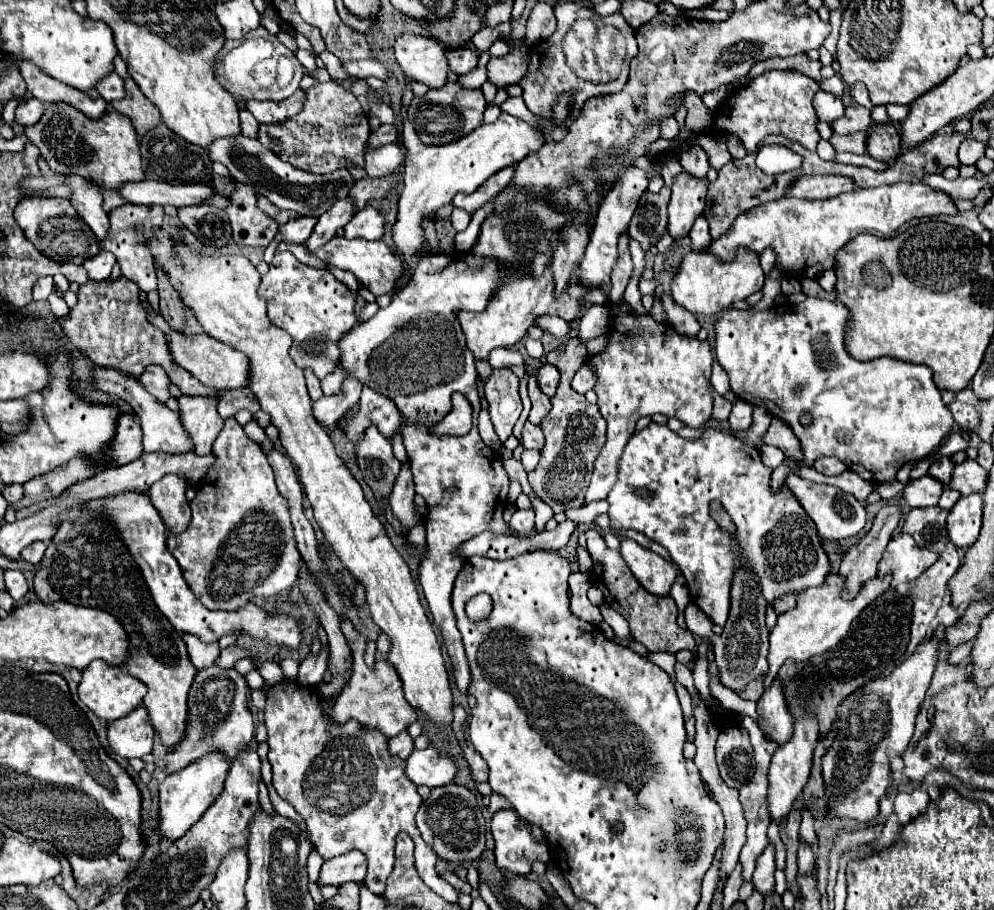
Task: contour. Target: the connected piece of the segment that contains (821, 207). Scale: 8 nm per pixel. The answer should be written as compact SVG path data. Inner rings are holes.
M896 183L856 189L852 193L822 201L784 197L780 201L770 201L750 209L748 213L740 213L728 233L712 241L708 251L712 251L722 261L730 261L734 259L734 251L740 245L756 253L762 253L764 247L772 247L776 251L776 263L784 273L790 271L788 275L794 273L800 277L816 277L816 273L834 269L834 253L860 233L892 237L896 227L912 219L958 213L960 211L948 193L930 189L924 183Z

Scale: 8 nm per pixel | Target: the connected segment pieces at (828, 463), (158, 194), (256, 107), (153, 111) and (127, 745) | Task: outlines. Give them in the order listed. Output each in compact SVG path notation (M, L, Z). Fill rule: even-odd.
M822 457L820 461L814 461L814 469L824 475L840 475L846 465L842 461L836 461L834 457Z
M140 181L128 183L120 189L120 195L134 205L172 205L172 207L190 207L206 203L206 199L214 197L216 191L208 185L168 185L158 181Z
M300 89L284 99L284 101L246 101L246 109L258 119L258 123L262 125L274 125L274 123L282 123L288 117L298 115L304 109L306 103L306 93L302 93Z
M132 77L124 79L124 91L126 97L120 101L112 101L110 105L118 111L124 113L126 117L132 119L134 129L138 131L138 135L142 137L144 133L148 133L148 129L156 127L160 123L160 113L158 109L144 97L144 93L138 89L138 85L134 83Z
M136 707L128 715L108 725L108 741L116 755L132 759L152 753L154 727L144 707Z

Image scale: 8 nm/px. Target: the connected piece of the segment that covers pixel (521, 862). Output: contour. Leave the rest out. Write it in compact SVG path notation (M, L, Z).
M498 811L498 813L494 813L490 829L492 829L492 835L494 835L494 843L496 843L494 855L496 855L498 869L508 869L508 871L512 871L516 875L530 875L532 861L536 861L536 859L540 859L544 863L548 861L548 847L540 845L530 835L530 831L526 829L526 825L520 821L520 817L514 811Z

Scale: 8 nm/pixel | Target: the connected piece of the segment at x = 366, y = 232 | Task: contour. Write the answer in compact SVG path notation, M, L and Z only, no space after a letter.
M366 205L362 211L358 211L352 221L344 227L344 237L346 239L356 239L356 237L362 237L362 239L382 239L386 231L386 219L384 215Z

